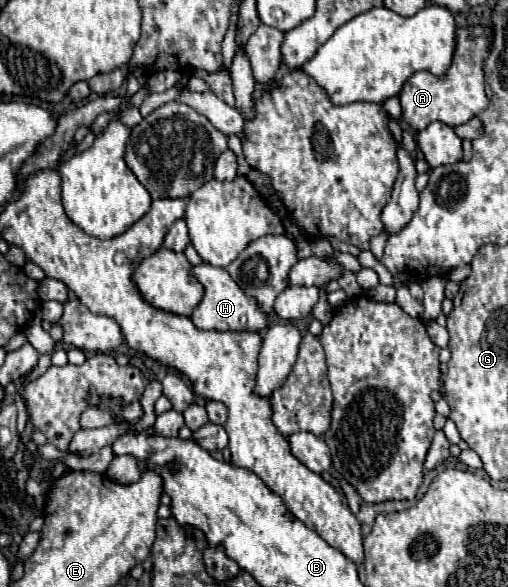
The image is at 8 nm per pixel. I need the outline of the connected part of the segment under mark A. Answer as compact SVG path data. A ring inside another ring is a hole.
M482 25L472 27L460 27L456 31L456 53L450 71L440 79L428 71L414 73L400 91L400 103L402 103L402 119L416 131L424 129L432 121L442 121L450 127L462 125L482 113L488 107L488 97L484 93L484 57L488 55L492 43L492 29Z

